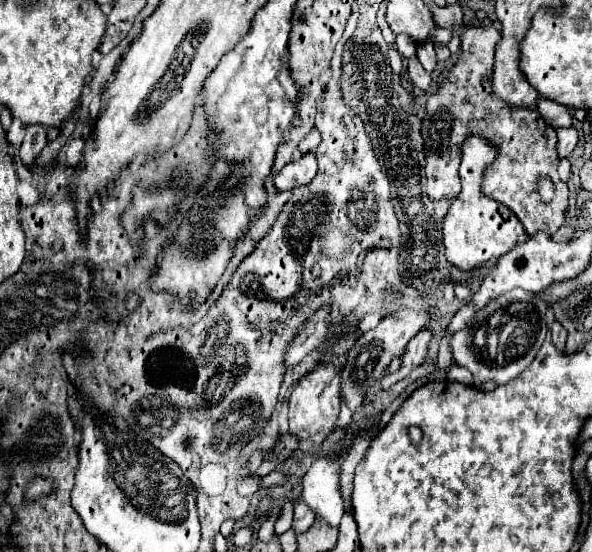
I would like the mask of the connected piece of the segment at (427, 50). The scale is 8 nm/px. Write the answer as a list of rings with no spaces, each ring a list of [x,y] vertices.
[[[433,44],[419,46],[419,48],[417,48],[417,58],[419,58],[419,62],[423,64],[423,68],[425,68],[427,72],[433,72],[433,70],[435,70],[435,66],[437,66],[437,54],[435,54]]]

